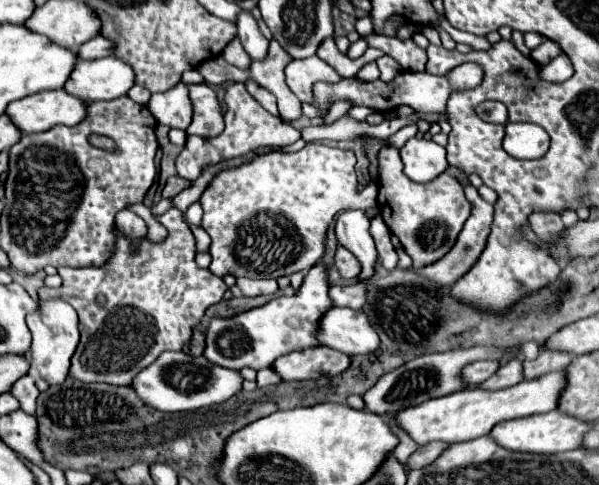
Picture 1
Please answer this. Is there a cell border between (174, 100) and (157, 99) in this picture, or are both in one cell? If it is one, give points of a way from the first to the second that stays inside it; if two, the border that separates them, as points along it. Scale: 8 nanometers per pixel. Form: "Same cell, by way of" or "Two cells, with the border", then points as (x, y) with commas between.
Same cell, by way of (165, 114)

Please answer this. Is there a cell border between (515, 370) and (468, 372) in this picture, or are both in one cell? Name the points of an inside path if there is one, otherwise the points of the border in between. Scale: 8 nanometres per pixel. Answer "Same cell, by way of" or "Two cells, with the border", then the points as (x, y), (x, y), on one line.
Two cells, with the border (479, 386), (479, 384), (482, 384), (484, 381), (490, 379), (492, 375), (495, 375), (496, 371), (498, 371), (498, 369), (500, 369), (501, 367)

